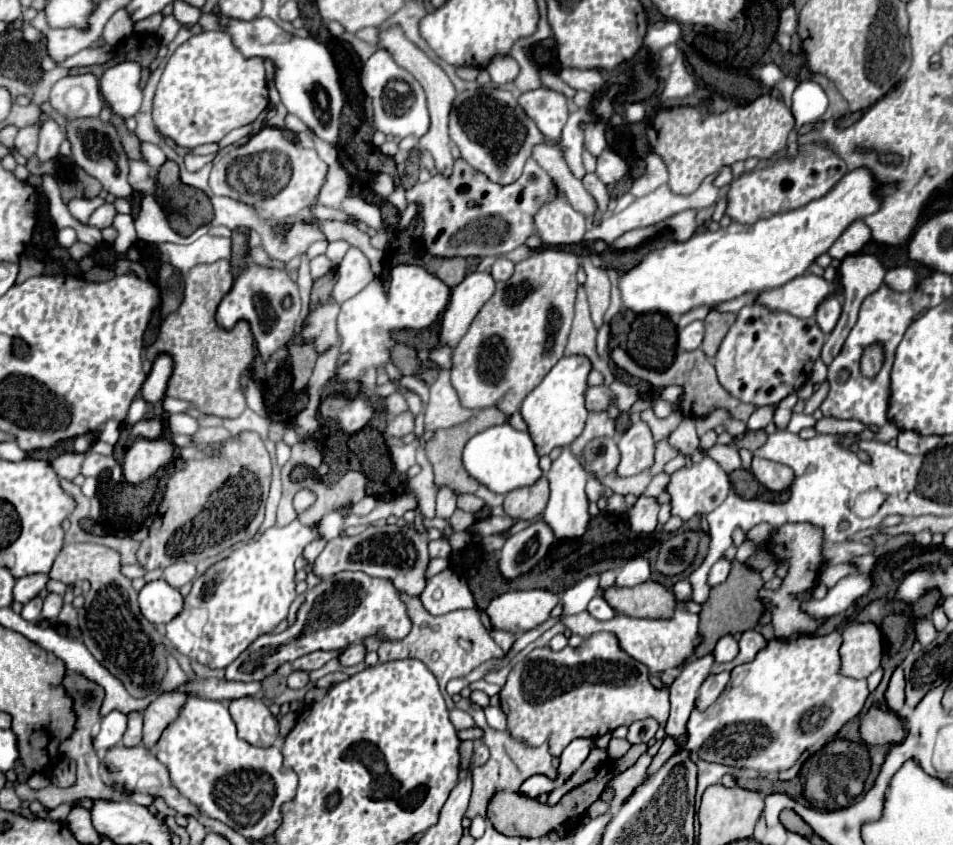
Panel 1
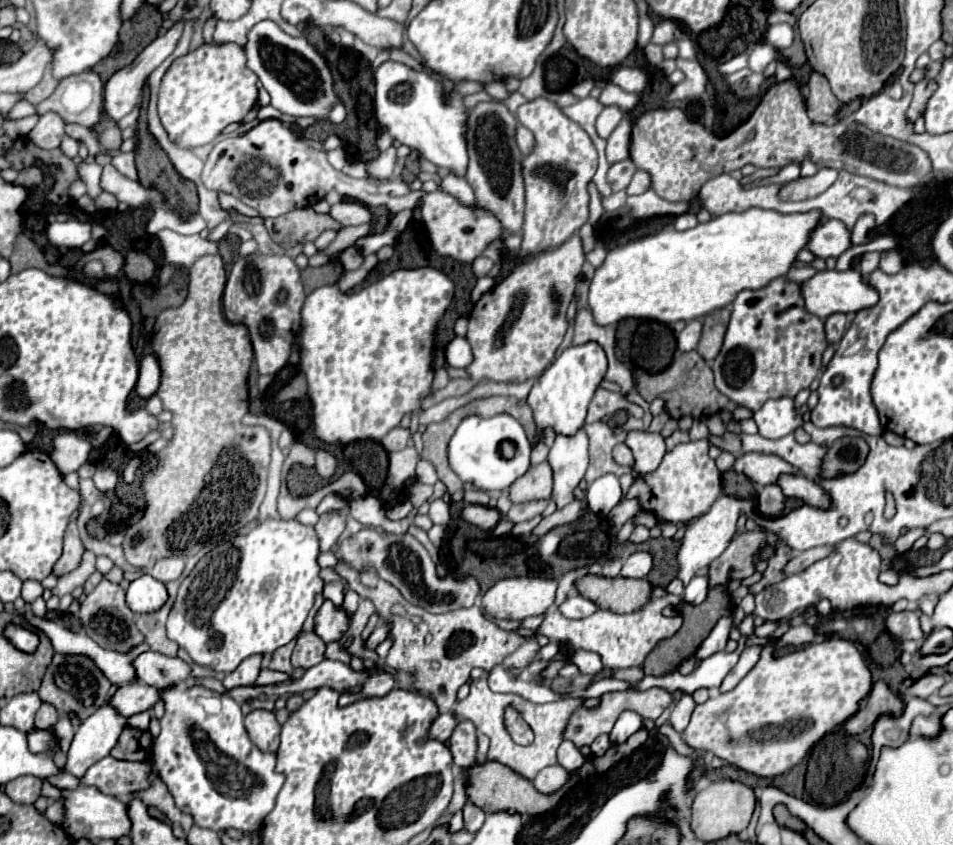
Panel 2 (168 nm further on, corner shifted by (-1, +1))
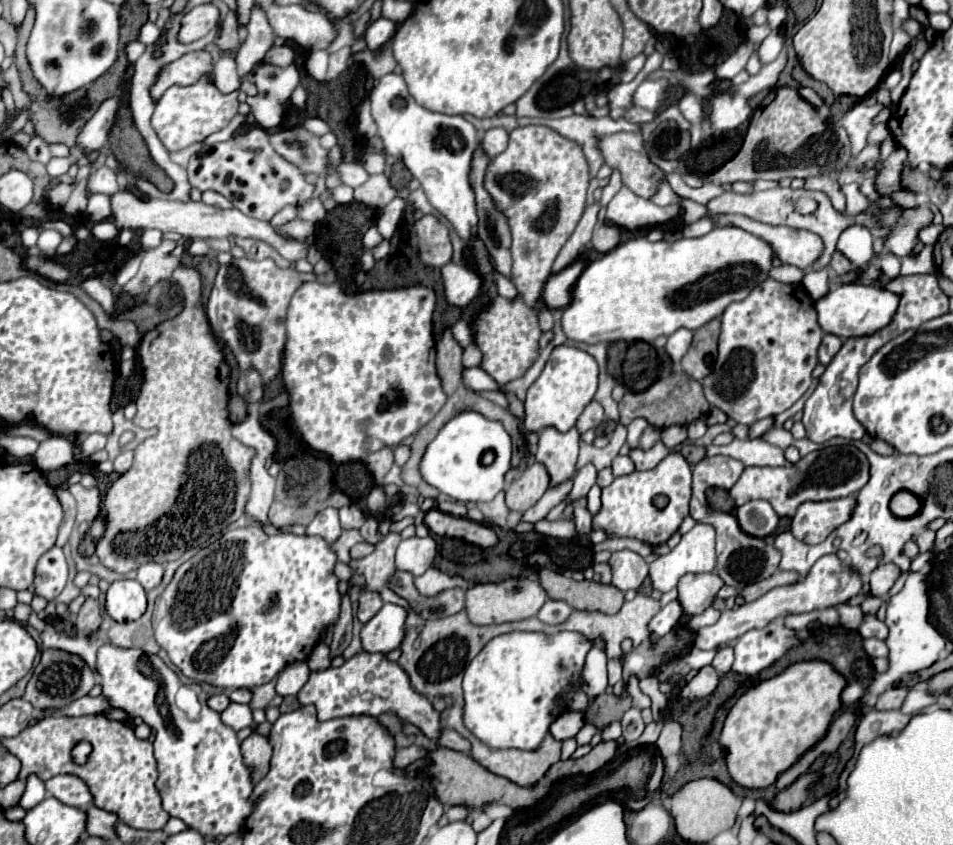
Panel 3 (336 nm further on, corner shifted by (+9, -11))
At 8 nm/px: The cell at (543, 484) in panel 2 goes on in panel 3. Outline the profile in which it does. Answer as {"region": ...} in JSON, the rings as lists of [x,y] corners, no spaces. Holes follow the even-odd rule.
{"region":[[[540,463],[530,465],[518,479],[514,479],[506,489],[506,505],[510,511],[524,513],[544,495],[550,487],[550,477],[546,467]]]}

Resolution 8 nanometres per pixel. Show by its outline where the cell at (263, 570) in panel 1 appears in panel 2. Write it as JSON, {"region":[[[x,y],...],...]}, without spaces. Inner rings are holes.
{"region":[[[266,519],[246,535],[236,535],[214,547],[196,563],[192,573],[184,577],[168,615],[168,637],[184,647],[194,663],[206,665],[214,671],[232,673],[250,655],[262,655],[264,661],[270,661],[276,649],[298,637],[314,605],[314,597],[322,593],[324,581],[320,579],[318,555],[320,541],[316,529],[294,519]]]}

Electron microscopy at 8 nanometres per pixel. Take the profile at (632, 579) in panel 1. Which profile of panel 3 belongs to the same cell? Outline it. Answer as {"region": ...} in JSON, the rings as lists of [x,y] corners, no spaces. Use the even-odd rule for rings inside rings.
{"region":[[[616,551],[610,557],[612,585],[620,591],[638,589],[648,575],[648,563],[634,551]]]}

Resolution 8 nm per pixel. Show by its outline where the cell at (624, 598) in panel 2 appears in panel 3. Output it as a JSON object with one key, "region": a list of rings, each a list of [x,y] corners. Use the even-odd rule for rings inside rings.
{"region":[[[540,569],[540,583],[550,599],[568,603],[574,609],[592,609],[600,613],[618,613],[624,605],[624,593],[614,585],[602,585],[596,581],[574,581],[562,577],[550,569]]]}

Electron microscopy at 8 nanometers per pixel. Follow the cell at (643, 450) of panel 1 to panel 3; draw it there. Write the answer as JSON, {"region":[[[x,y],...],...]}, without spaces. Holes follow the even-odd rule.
{"region":[[[658,441],[652,449],[646,449],[646,451],[640,449],[640,447],[632,449],[630,451],[630,459],[634,461],[636,471],[648,471],[648,469],[656,467],[668,453],[670,453],[670,449],[662,441]]]}

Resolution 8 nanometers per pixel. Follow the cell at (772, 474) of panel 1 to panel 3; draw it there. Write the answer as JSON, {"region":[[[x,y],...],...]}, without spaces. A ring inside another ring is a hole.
{"region":[[[854,497],[834,501],[806,501],[792,519],[792,535],[804,543],[822,543],[836,527],[850,519]]]}

